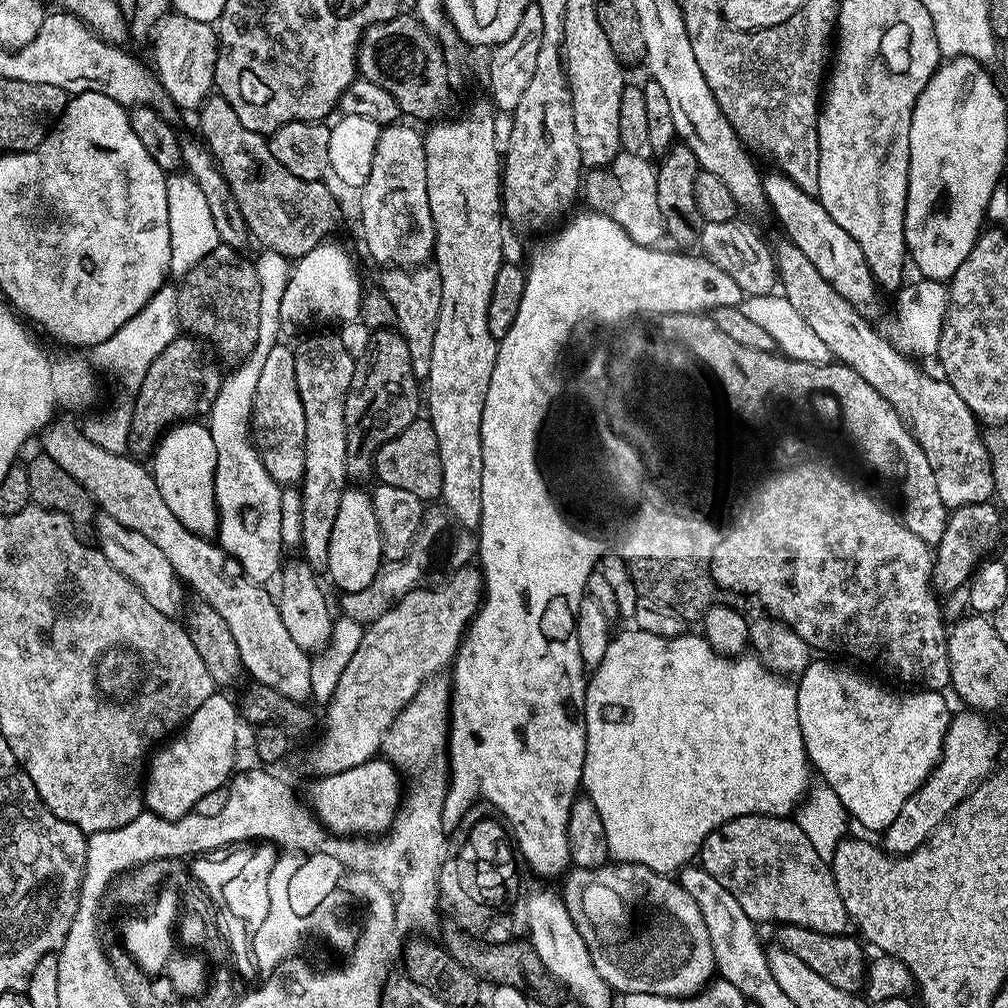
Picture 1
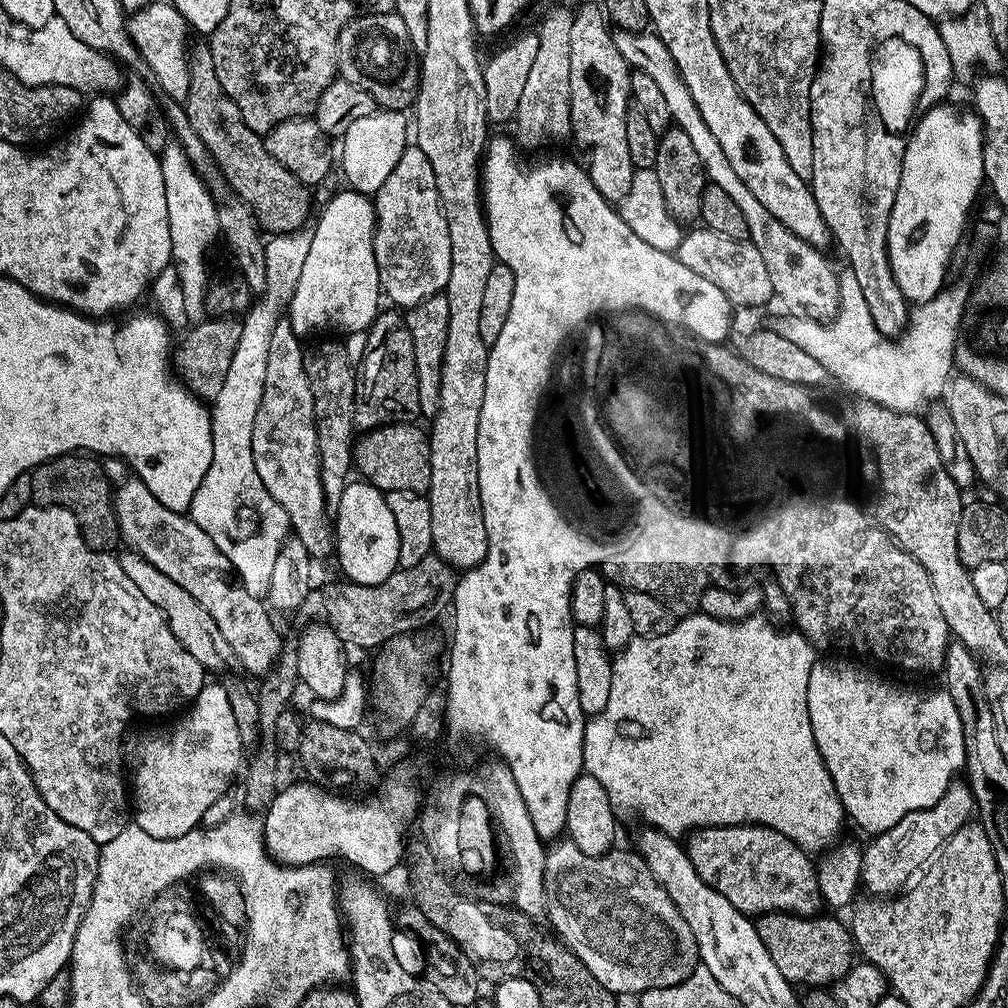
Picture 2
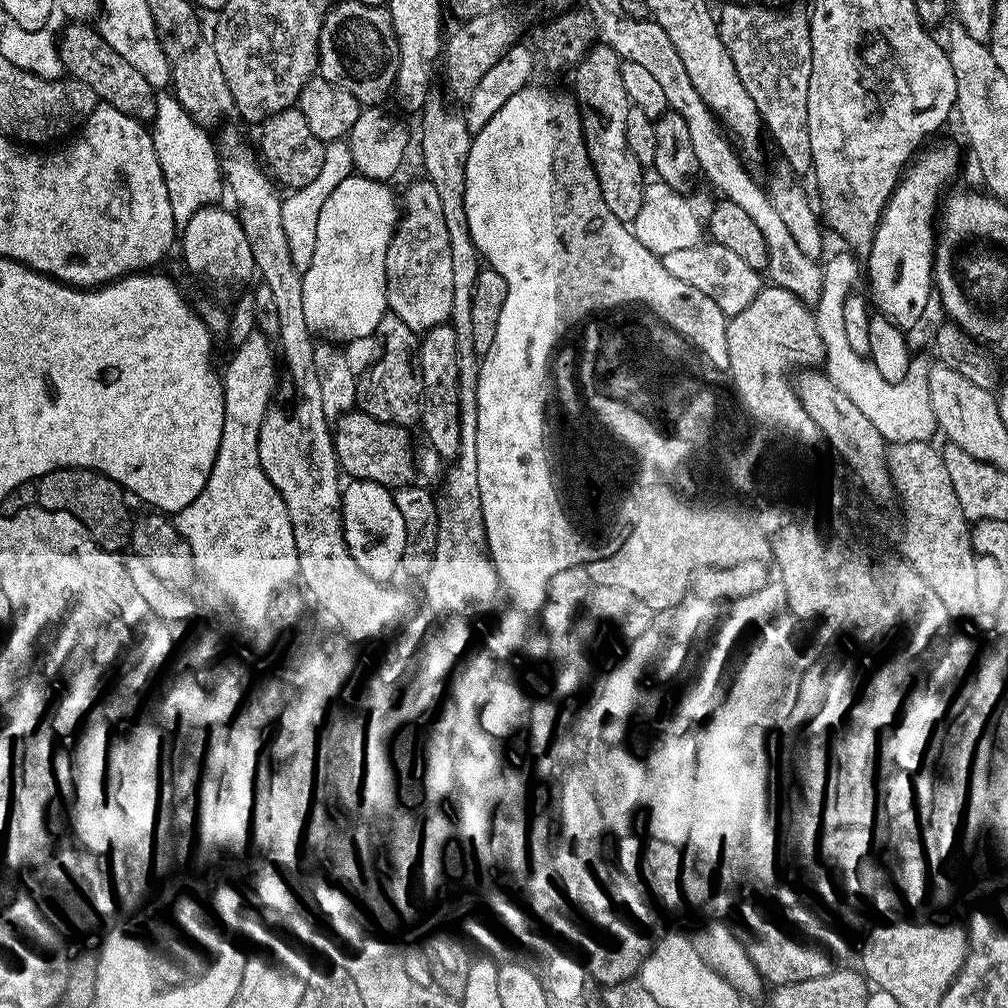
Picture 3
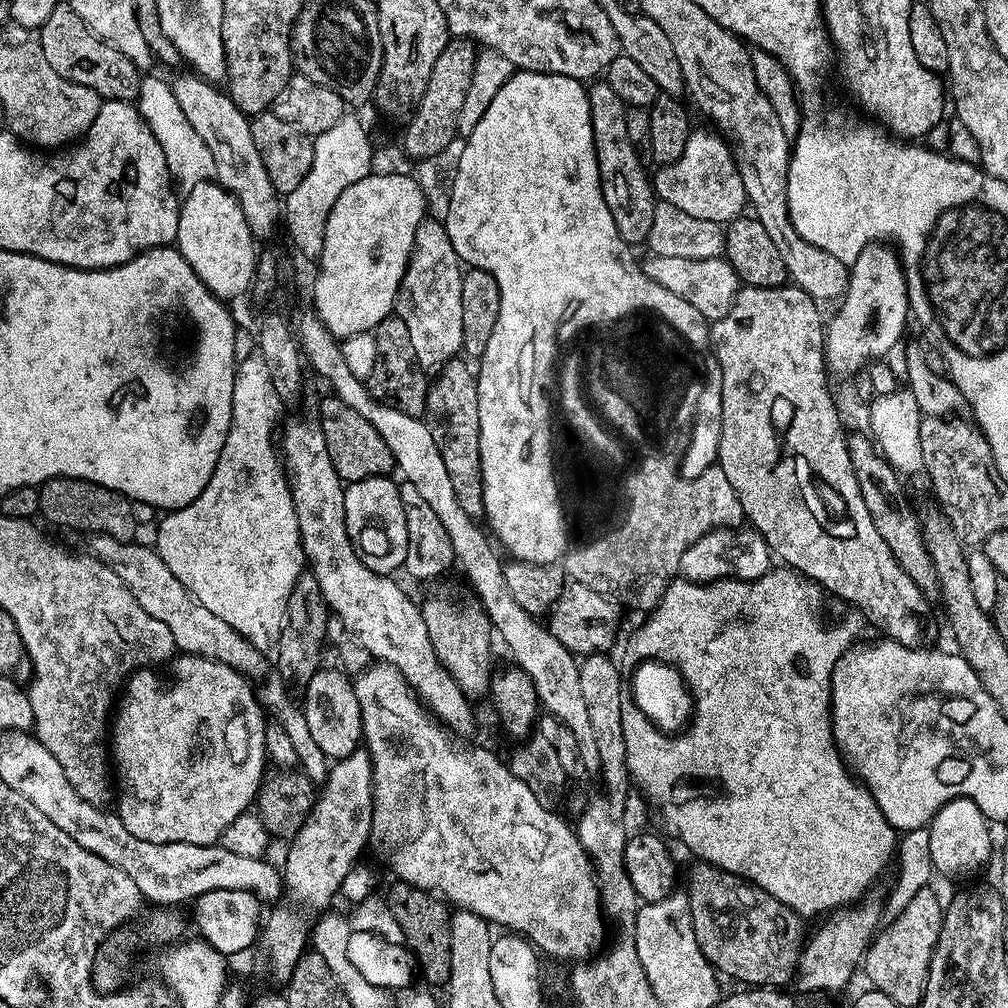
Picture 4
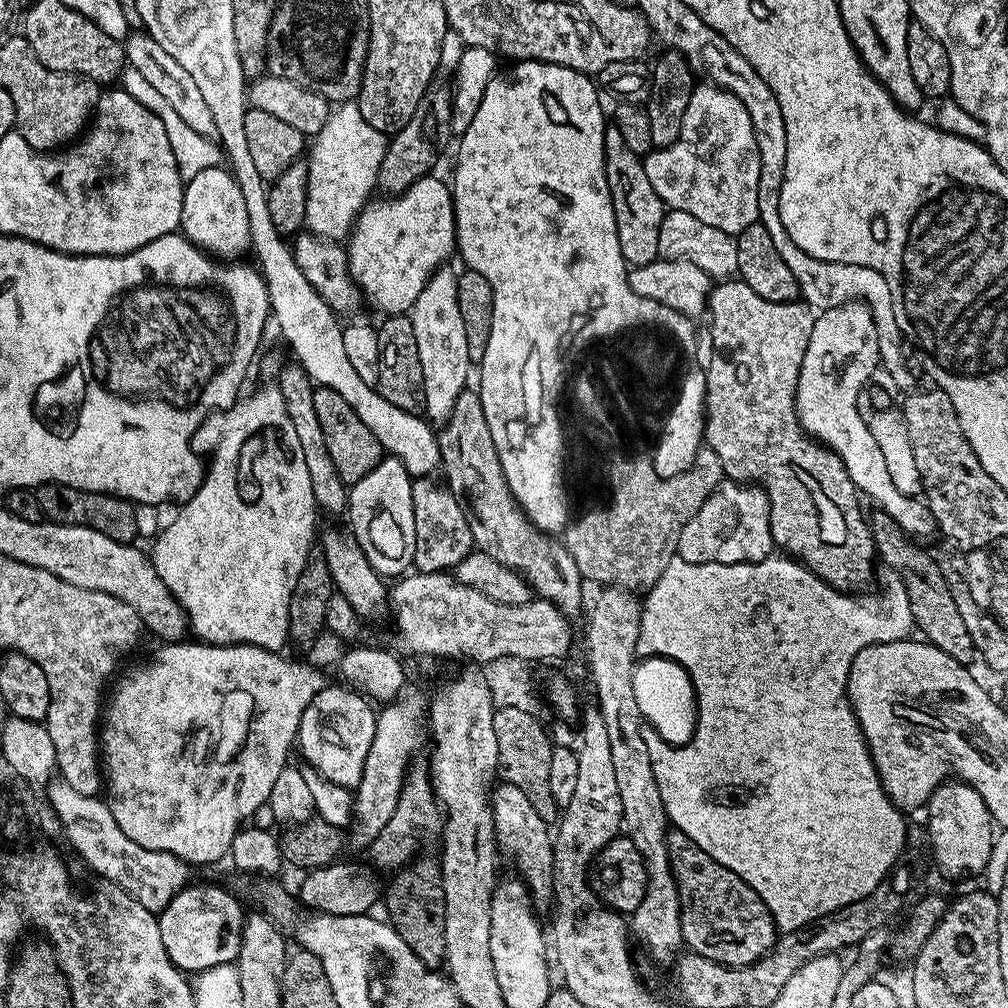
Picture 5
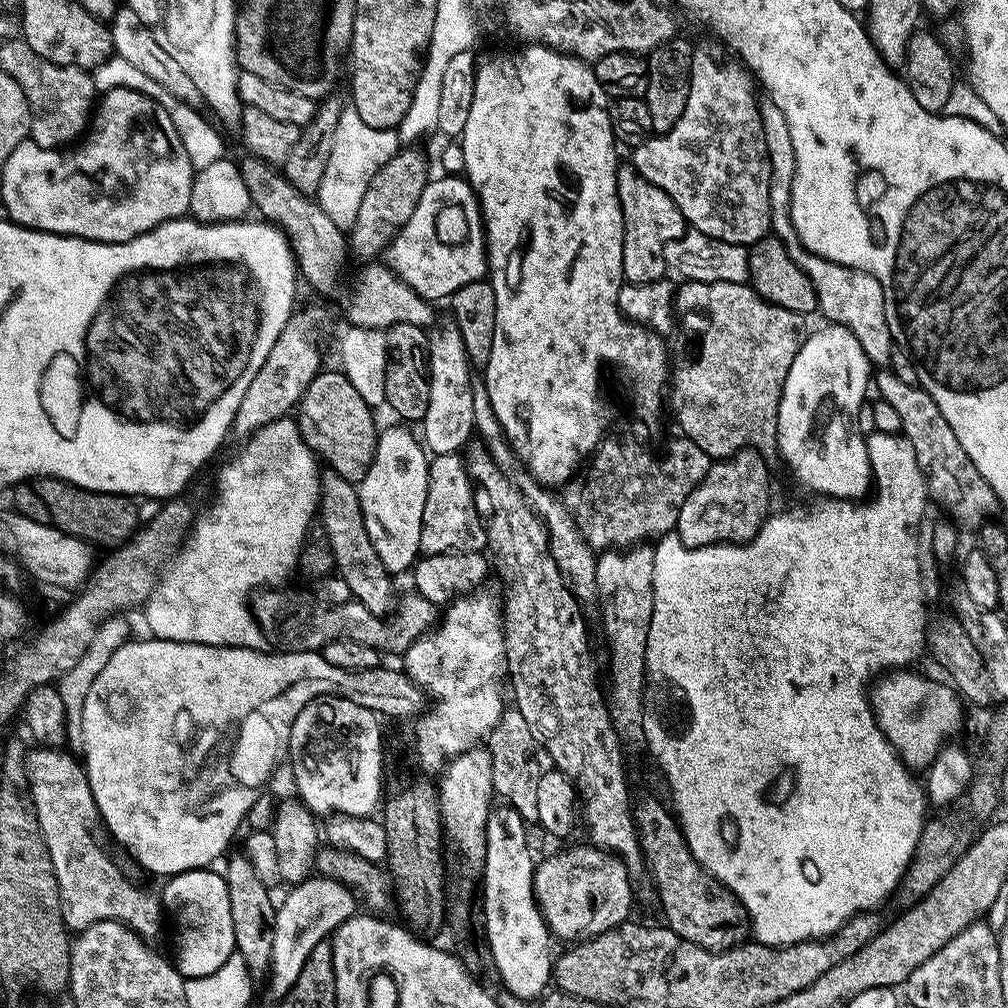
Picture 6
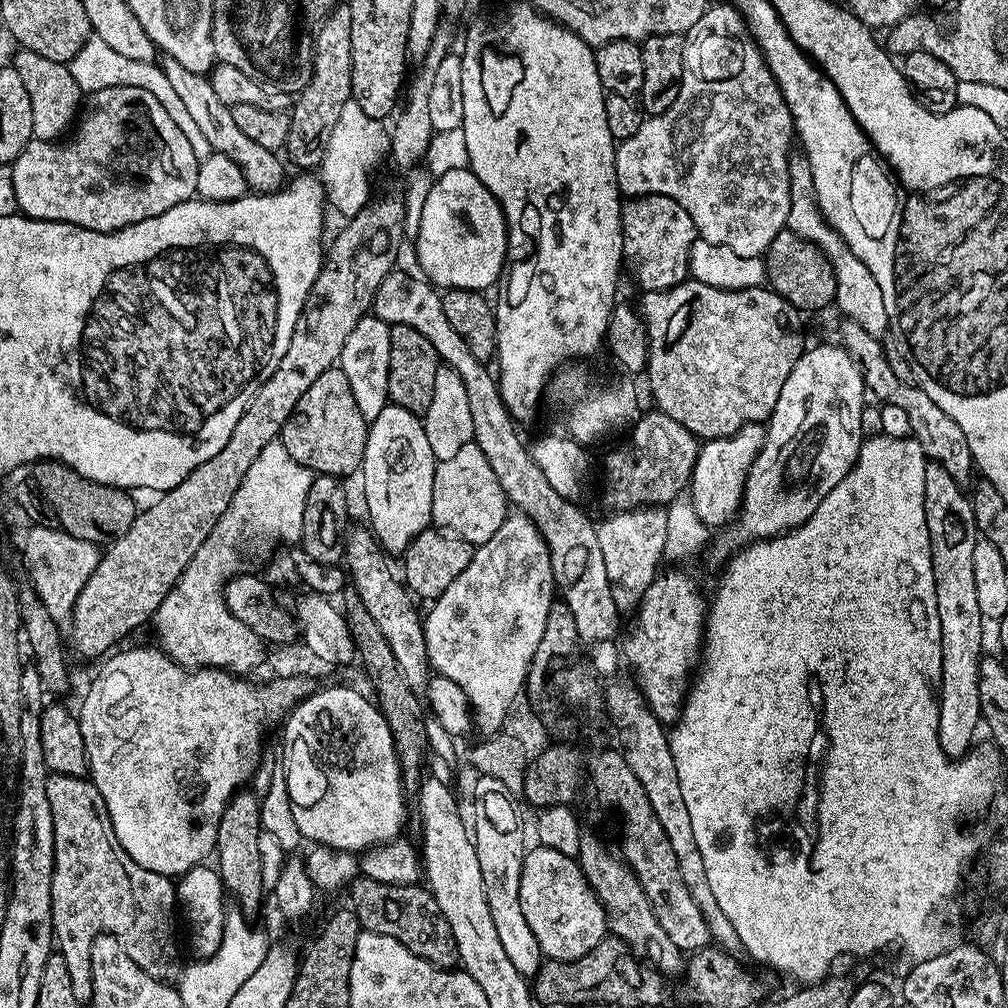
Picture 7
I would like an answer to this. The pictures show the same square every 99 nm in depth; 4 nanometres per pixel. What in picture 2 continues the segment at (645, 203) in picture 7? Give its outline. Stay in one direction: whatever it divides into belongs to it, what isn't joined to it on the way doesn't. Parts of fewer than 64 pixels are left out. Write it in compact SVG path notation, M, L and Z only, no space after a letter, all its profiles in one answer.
M584 4L574 12L570 37L571 139L576 140L577 146L584 151L582 164L598 194L609 202L619 202L630 194L634 171L630 149L626 147L626 110L632 95L630 78L633 69L629 68L626 58L618 54L605 9L596 4Z

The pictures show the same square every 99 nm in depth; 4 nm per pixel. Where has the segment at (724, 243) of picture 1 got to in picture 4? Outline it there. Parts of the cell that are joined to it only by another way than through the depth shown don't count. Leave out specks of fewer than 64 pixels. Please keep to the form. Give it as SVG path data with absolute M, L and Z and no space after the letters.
M645 255L642 260L644 272L666 290L678 294L678 298L686 298L694 310L698 310L709 322L721 320L732 309L742 287L742 281L734 266L727 258L666 258L665 256Z

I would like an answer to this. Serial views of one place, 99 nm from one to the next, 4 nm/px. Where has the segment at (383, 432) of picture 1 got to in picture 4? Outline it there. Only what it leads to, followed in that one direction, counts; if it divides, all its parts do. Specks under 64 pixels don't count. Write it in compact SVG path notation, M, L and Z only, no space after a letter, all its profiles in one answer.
M390 315L375 329L378 342L379 362L374 366L366 383L375 400L380 400L394 410L402 410L402 414L423 417L424 407L428 401L429 377L418 362L418 354L414 354L414 346L410 343L410 330L406 330L406 322L398 315Z

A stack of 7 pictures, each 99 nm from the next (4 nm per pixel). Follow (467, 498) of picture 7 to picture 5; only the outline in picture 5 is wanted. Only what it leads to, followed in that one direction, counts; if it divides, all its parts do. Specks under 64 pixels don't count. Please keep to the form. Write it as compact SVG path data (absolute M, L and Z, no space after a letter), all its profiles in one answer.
M428 478L412 481L414 502L414 558L412 563L418 572L448 572L474 551L470 522L464 506L447 487L431 484Z

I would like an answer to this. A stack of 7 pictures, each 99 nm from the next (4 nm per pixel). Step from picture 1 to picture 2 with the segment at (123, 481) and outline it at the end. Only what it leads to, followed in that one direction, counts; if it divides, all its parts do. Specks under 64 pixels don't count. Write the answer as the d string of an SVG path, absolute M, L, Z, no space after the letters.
M131 478L124 485L117 487L114 492L114 499L121 541L125 545L128 544L127 547L131 551L137 552L155 569L166 574L167 578L171 578L182 586L187 593L192 594L206 608L207 613L214 618L218 628L222 630L223 637L234 648L234 652L240 659L239 667L241 669L253 672L256 678L267 674L280 657L282 649L280 636L276 633L271 618L268 617L270 612L265 601L261 597L247 592L243 584L234 579L234 573L228 560L218 550L218 546L214 546L210 534L206 534L206 530L202 530L202 526L195 524L185 513L175 512L166 506L162 506L162 502L158 502L158 498L154 498L154 494L150 494L150 489L141 480Z

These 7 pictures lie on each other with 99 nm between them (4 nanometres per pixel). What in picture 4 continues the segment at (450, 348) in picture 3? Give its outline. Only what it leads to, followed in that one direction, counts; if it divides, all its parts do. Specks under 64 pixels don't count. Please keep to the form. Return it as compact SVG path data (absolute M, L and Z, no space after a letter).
M460 358L448 361L431 381L422 419L428 425L430 434L438 445L438 451L442 453L442 462L446 462L446 471L454 485L454 494L458 494L458 502L462 502L462 510L466 510L472 520L479 521L485 515L485 508L480 465L478 390L476 372L468 369L463 362L465 363Z

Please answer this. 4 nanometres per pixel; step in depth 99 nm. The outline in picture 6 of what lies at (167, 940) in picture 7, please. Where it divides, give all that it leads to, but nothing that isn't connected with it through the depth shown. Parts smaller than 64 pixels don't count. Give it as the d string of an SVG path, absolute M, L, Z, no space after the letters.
M36 746L33 749L33 752L31 749L25 755L24 770L40 833L46 842L50 862L54 866L54 878L58 882L60 909L65 925L69 929L79 930L89 928L99 920L116 920L137 932L141 940L155 941L155 936L160 932L160 916L162 918L161 897L155 891L147 892L146 889L132 884L131 878L112 861L111 854L100 845L100 840L96 837L96 824L98 828L96 803L94 794L90 794L83 763L78 762L77 757L75 760L74 757L67 756L60 748Z

